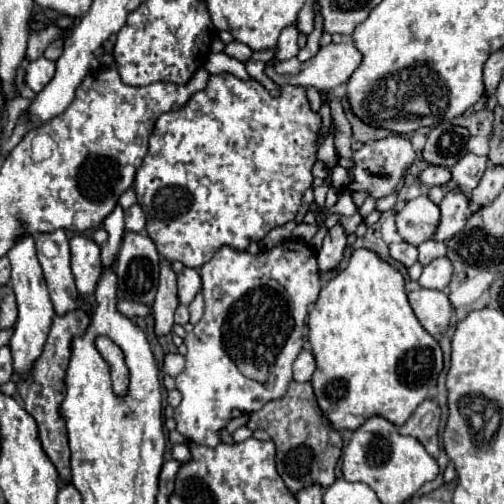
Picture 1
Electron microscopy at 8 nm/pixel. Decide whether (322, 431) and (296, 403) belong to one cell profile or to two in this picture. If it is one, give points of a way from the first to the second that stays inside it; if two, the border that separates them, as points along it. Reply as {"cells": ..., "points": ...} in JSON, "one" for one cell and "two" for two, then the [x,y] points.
{"cells":"one","points":[[309,414]]}

